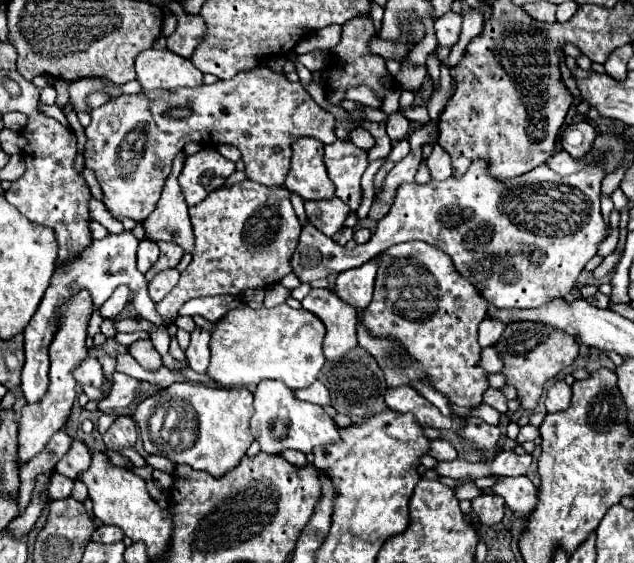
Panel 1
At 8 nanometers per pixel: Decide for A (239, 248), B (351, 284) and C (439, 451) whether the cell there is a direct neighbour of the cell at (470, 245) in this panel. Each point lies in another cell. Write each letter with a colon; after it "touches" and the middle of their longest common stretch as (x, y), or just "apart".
A: touches (295, 249)
B: touches (359, 265)
C: apart

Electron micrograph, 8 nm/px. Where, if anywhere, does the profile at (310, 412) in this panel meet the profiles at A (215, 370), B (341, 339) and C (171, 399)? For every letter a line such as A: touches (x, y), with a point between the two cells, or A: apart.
A: touches (275, 380)
B: apart
C: touches (252, 415)

